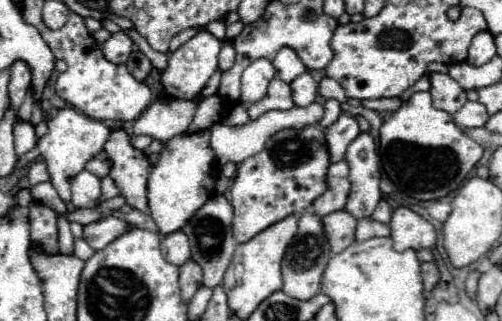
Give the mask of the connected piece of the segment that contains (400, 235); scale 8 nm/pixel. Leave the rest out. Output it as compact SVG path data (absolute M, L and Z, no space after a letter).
M398 207L392 213L390 229L392 229L390 239L396 251L424 249L424 247L434 247L436 243L436 231L432 223L428 223L424 217L420 217L408 207Z

